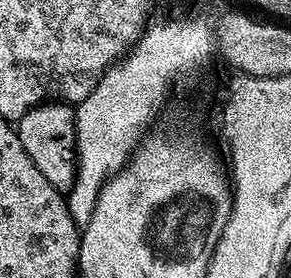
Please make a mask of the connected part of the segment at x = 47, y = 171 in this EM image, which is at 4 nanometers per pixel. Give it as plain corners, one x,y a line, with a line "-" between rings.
48,100
38,103
17,119
18,139
44,178
63,194
74,187
77,174
77,142
75,140
75,112
71,103

